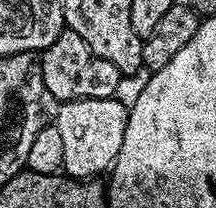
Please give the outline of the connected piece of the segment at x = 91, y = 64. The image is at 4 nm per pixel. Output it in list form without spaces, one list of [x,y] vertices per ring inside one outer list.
[[[66,28],[59,33],[57,40],[53,40],[53,44],[49,44],[49,48],[41,52],[39,67],[45,88],[49,88],[59,104],[86,98],[113,98],[120,93],[121,75],[118,68],[109,64],[109,60],[97,56],[97,52],[93,52],[93,48],[89,48],[89,44],[77,36],[77,32]]]

